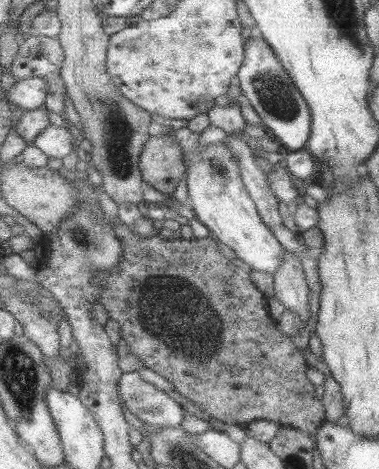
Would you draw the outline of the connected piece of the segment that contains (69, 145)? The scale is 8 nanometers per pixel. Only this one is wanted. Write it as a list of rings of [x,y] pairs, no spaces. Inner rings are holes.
[[[50,124],[46,130],[40,133],[40,136],[33,142],[38,146],[44,154],[48,154],[50,158],[66,158],[72,152],[76,151],[78,156],[82,155],[80,149],[77,148],[74,134],[66,128],[66,126],[55,126]]]

